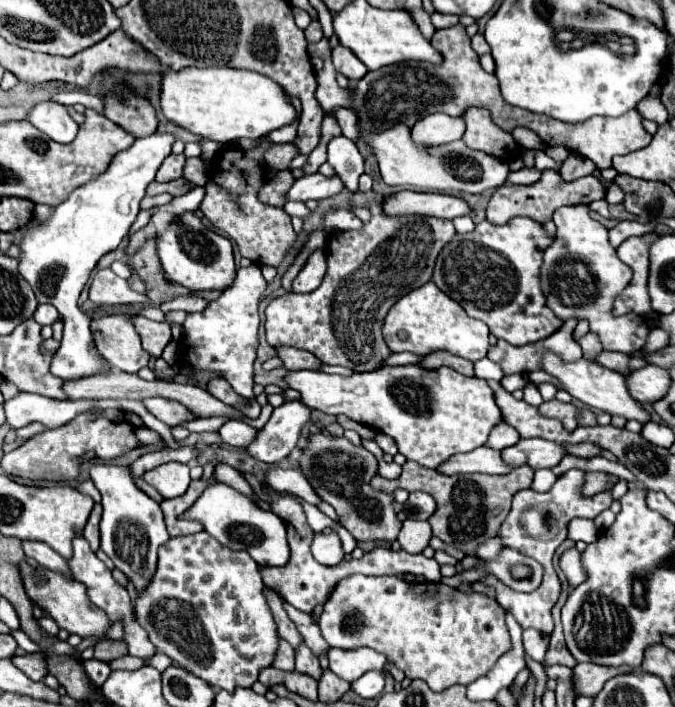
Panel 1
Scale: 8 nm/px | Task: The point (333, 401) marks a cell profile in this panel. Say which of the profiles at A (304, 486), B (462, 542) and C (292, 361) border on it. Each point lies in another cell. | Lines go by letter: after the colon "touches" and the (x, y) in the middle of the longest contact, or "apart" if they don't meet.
A: apart
B: touches (421, 464)
C: touches (303, 369)

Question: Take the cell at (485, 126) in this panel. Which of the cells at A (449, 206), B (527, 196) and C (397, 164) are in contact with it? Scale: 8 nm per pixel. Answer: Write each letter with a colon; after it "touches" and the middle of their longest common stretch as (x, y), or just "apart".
A: apart
B: apart
C: touches (483, 152)

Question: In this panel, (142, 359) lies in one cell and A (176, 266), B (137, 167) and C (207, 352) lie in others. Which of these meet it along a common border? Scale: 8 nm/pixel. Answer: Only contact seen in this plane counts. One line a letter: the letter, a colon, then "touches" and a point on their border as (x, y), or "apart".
A: apart
B: touches (96, 346)
C: apart

